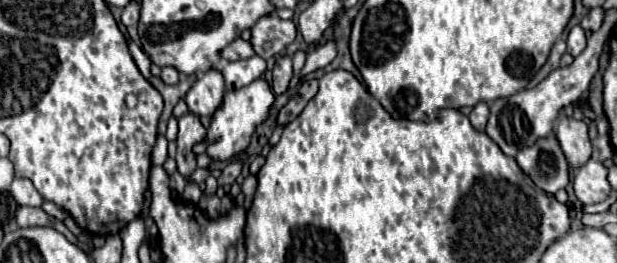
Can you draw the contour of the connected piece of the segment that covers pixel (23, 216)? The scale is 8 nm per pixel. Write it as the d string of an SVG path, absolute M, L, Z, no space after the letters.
M21 207L17 211L17 225L19 227L35 227L35 225L43 225L43 227L53 227L57 229L59 233L63 233L71 243L77 243L77 237L57 219L49 217L41 207Z

